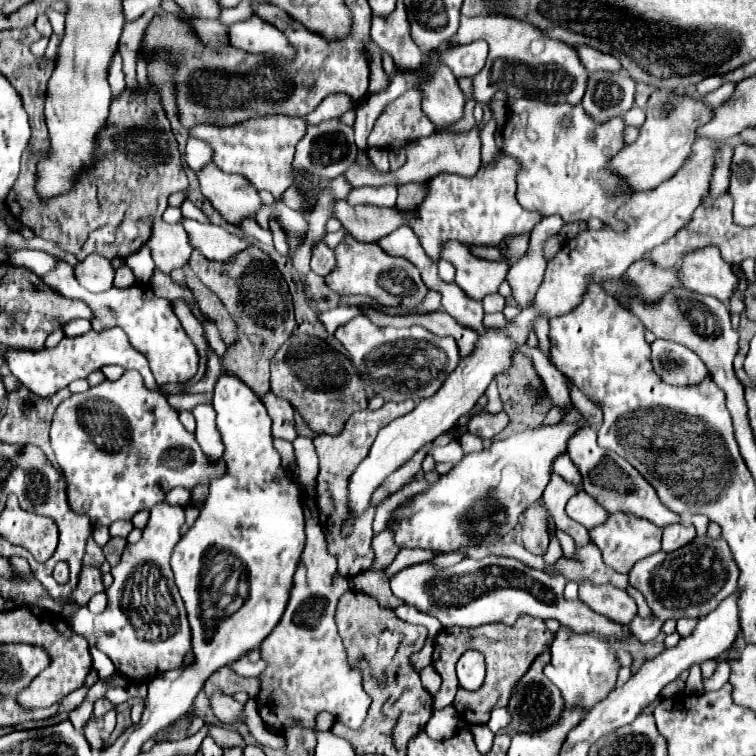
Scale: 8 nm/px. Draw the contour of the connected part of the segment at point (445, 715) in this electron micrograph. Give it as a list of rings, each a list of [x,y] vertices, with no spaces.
[[[452,707],[434,711],[424,727],[424,733],[428,733],[428,737],[434,741],[452,737],[456,731],[458,731],[458,717],[456,717],[456,709]]]

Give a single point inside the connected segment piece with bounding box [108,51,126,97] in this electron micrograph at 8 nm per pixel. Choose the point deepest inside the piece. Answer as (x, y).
(116, 77)

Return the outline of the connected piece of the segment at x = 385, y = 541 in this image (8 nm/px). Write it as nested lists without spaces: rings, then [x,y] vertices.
[[[386,529],[386,531],[378,533],[372,541],[372,547],[374,547],[374,553],[376,553],[376,563],[372,563],[372,569],[388,567],[400,551],[400,547],[394,543],[392,529]]]

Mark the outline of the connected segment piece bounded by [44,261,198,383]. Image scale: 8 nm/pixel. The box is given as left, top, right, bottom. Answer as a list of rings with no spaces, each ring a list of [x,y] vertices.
[[[58,261],[56,271],[52,271],[52,275],[44,275],[44,283],[56,285],[62,291],[62,295],[68,299],[84,301],[94,313],[94,319],[92,319],[94,331],[100,333],[100,331],[110,329],[110,327],[124,329],[132,347],[146,355],[156,383],[188,381],[196,375],[196,371],[198,371],[196,347],[192,345],[192,341],[184,333],[172,305],[166,299],[152,295],[150,287],[146,287],[146,285],[134,285],[128,289],[112,287],[110,291],[96,295],[96,293],[84,291],[80,287],[80,283],[76,283],[76,277],[72,275],[72,265],[68,265],[64,261]]]

